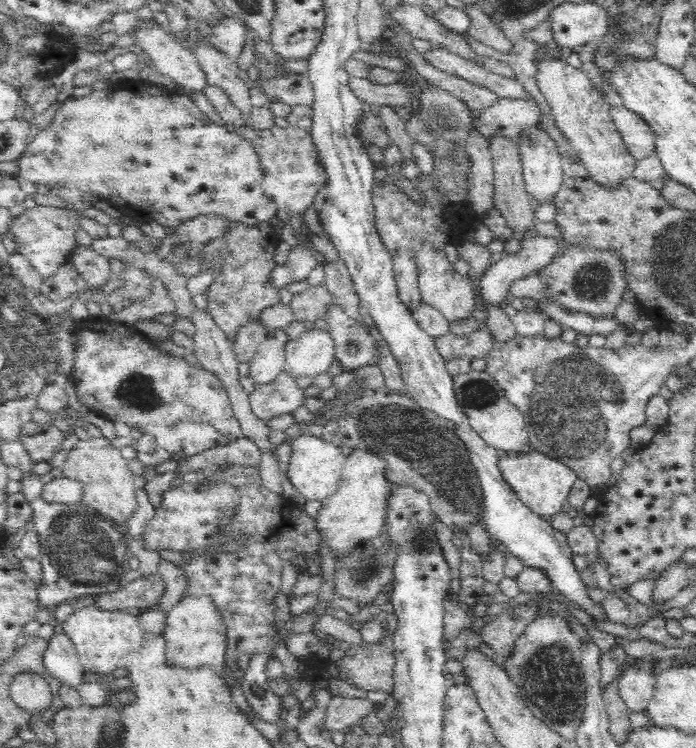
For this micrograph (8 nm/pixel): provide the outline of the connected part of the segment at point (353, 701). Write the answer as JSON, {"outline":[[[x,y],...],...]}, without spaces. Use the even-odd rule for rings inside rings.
{"outline":[[[334,695],[325,712],[325,727],[331,732],[347,731],[374,708],[376,701],[369,698]]]}

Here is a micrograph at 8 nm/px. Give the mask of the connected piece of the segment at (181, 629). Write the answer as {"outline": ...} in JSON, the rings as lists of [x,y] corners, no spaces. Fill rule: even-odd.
{"outline":[[[207,594],[183,595],[169,610],[163,635],[166,639],[165,655],[172,666],[209,666],[218,674],[223,674],[226,667],[227,626],[221,610],[218,610],[216,603]]]}

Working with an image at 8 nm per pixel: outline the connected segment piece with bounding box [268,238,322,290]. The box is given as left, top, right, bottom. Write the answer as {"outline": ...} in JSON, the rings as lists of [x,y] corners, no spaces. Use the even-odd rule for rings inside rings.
{"outline":[[[302,238],[296,248],[291,249],[290,261],[274,266],[268,279],[276,289],[287,289],[292,282],[307,280],[314,266],[321,261],[319,255]]]}

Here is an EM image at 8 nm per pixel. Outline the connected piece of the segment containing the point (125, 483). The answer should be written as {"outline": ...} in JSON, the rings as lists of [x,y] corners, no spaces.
{"outline":[[[89,438],[79,442],[66,454],[62,466],[66,478],[79,480],[83,484],[81,503],[94,510],[102,517],[108,517],[123,528],[136,510],[136,493],[134,473],[128,469],[129,456],[127,452],[118,451],[110,444],[108,438]]]}

